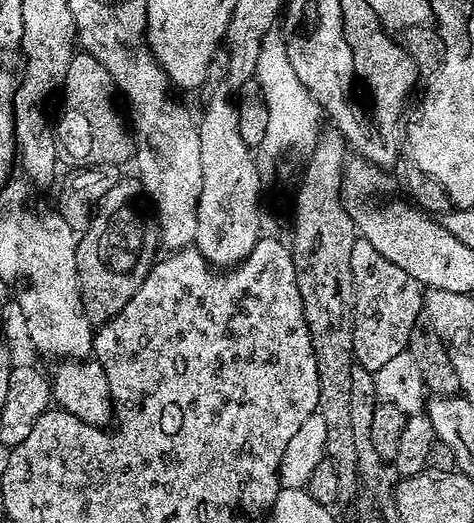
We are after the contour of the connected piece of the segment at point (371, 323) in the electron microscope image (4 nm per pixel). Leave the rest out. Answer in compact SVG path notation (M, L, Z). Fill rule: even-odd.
M355 238L352 245L352 281L356 293L356 309L354 310L354 361L368 372L379 371L391 357L410 346L412 329L424 311L424 288L411 275L404 273L400 265L392 265L388 257L383 257L375 246L367 239Z

